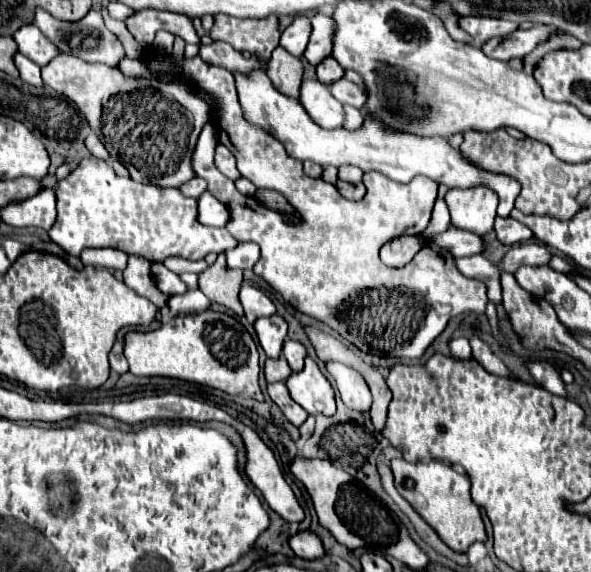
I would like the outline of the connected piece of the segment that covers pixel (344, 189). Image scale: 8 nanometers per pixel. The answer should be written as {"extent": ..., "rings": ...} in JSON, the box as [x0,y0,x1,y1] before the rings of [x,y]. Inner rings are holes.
{"extent":[336,180,366,200],"rings":[[[340,180],[336,186],[338,186],[340,194],[342,194],[344,198],[348,198],[348,200],[360,200],[360,198],[366,194],[364,184],[350,184],[350,182],[342,182],[342,180]]]}

